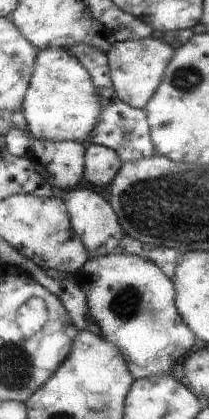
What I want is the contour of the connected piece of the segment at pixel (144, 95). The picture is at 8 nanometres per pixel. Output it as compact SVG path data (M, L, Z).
M160 34L146 40L116 42L116 48L110 50L110 58L116 60L116 64L112 64L112 78L118 96L130 106L144 110L154 98L154 94L158 92L166 76L166 70L170 68L170 62L174 60L174 54L176 54L176 46L170 44L168 40L166 42L160 40Z

